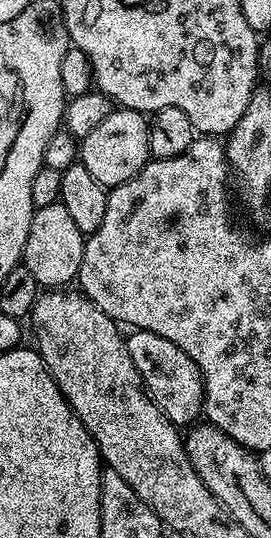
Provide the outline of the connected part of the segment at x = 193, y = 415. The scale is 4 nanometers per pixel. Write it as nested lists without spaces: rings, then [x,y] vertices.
[[[148,329],[128,332],[125,340],[129,347],[129,359],[133,359],[137,375],[141,375],[147,396],[165,415],[165,419],[177,427],[187,427],[198,422],[203,412],[203,376],[197,363],[193,363],[193,359],[189,359],[189,355],[185,355],[177,343],[169,343],[169,339]]]

